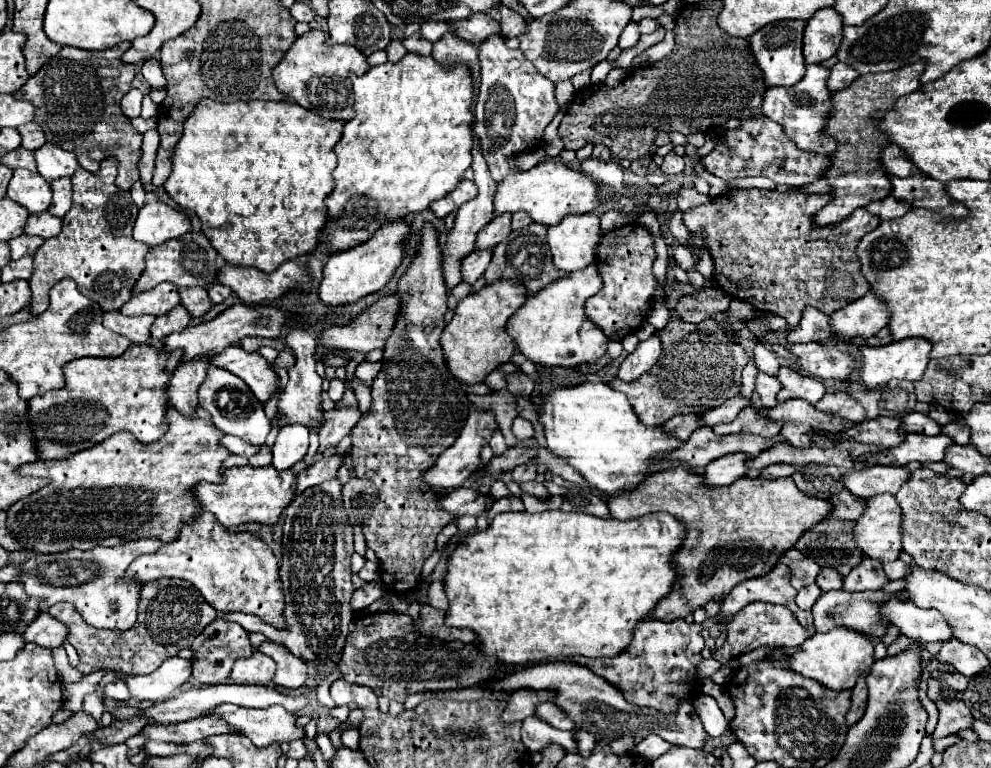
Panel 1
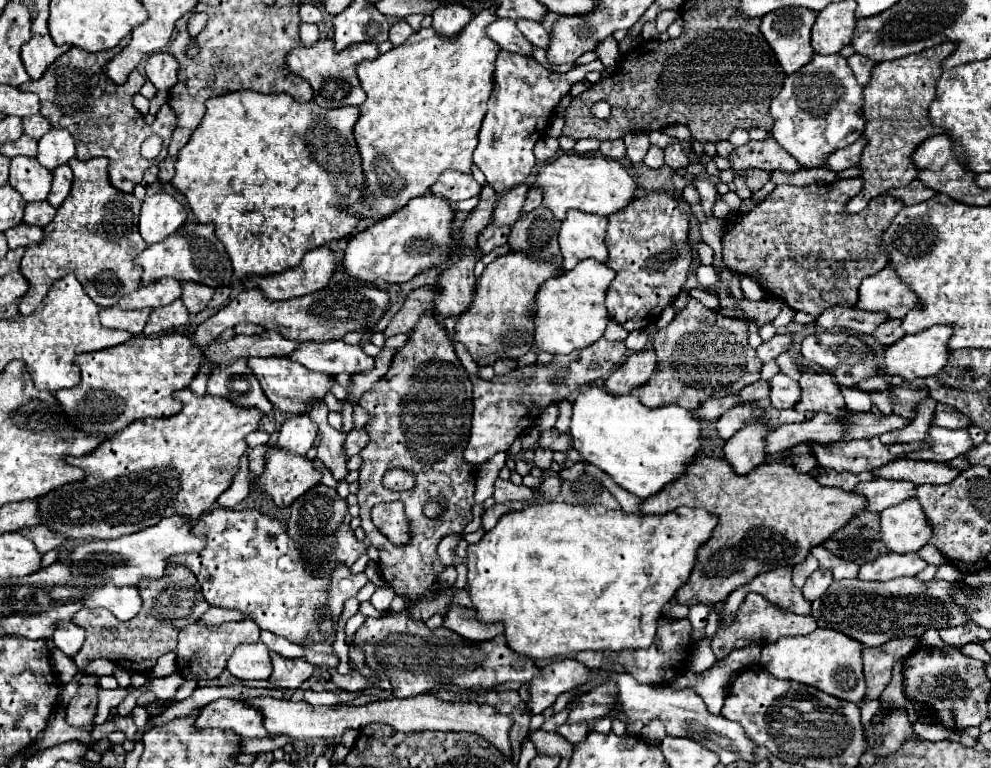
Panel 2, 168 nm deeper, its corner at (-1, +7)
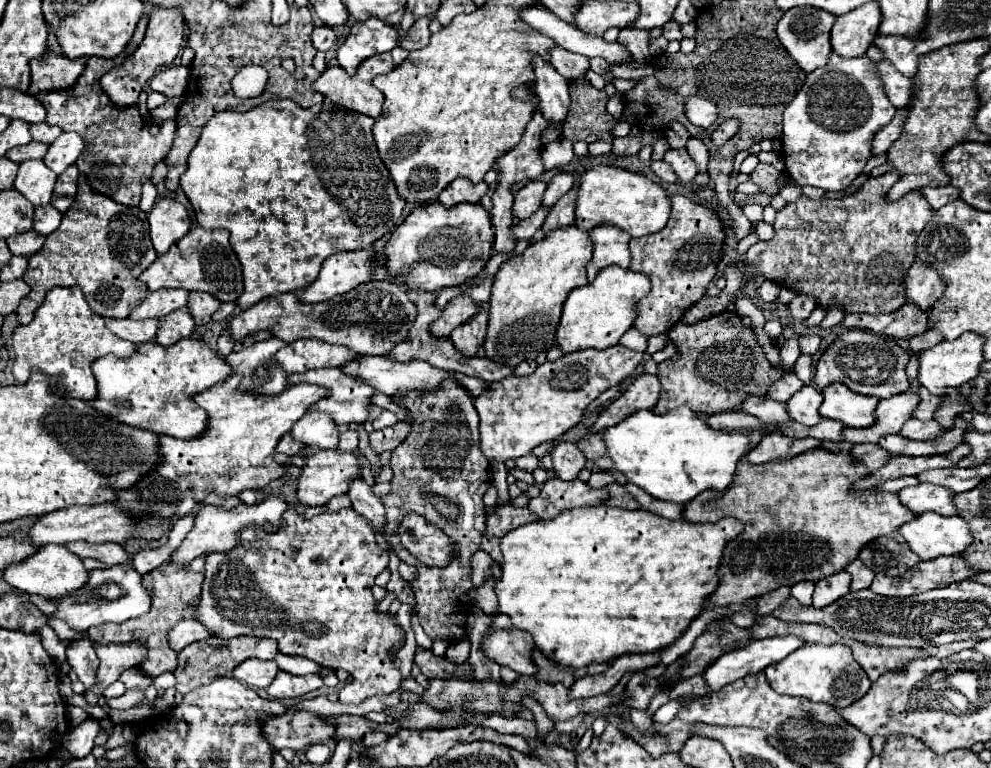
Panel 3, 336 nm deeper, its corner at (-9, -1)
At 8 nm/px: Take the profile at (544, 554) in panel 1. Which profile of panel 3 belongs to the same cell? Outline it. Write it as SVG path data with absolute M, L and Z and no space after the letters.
M608 505L580 507L574 511L566 511L548 521L534 521L534 523L522 525L522 527L506 533L500 541L500 549L504 553L504 565L502 565L502 577L496 581L496 587L494 587L494 593L498 597L498 611L510 617L512 627L528 631L534 637L536 649L540 649L540 653L544 657L548 657L550 661L554 661L560 667L580 669L580 667L588 667L590 663L612 661L626 653L660 651L660 649L672 645L686 631L690 621L698 617L698 613L702 611L704 599L710 593L714 593L714 589L718 587L718 563L722 559L724 545L730 539L734 539L742 529L744 529L742 521L736 521L732 517L720 519L716 523L690 523L684 519L670 521L670 519L658 517L654 513L648 513L644 509L628 511L628 509L620 509L620 507L608 507Z

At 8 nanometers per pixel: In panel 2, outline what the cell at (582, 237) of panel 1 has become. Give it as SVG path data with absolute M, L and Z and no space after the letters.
M576 209L568 211L568 217L560 227L560 251L564 257L564 269L570 271L582 259L596 259L600 263L608 261L608 247L604 243L608 227L608 217L582 213Z

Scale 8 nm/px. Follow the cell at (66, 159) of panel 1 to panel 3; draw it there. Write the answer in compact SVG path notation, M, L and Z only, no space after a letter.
M62 133L48 149L44 163L56 173L62 175L70 165L76 163L84 149L84 141L78 133Z

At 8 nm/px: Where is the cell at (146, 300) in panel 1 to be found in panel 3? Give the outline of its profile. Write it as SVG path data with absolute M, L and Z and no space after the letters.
M158 289L148 293L146 299L132 309L130 319L148 319L148 317L164 317L188 303L188 291L182 289Z

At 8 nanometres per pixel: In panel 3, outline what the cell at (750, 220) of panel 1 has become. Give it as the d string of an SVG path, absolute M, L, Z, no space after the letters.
M888 171L882 177L866 179L856 193L842 199L812 201L802 195L798 201L788 203L776 213L774 239L760 241L748 249L742 287L754 277L762 277L774 281L780 287L814 297L816 305L824 311L830 311L832 307L842 307L844 313L890 313L900 309L904 305L902 281L914 263L914 239L930 221L934 211L928 201L924 201L920 191L910 191L894 203L886 203L884 195L896 179L898 171Z

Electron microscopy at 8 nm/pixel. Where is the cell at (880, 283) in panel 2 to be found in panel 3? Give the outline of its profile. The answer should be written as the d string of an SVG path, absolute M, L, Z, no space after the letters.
M916 259L908 275L904 277L906 303L928 311L934 305L934 299L938 299L938 295L942 295L942 281L938 279L938 275L934 275L934 271L930 271L930 267L926 267L926 263Z

